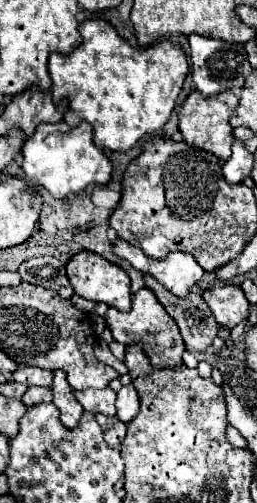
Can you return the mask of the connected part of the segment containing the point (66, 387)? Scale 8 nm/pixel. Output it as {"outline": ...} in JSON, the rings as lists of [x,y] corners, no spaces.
{"outline":[[[54,370],[54,382],[50,390],[54,394],[54,404],[60,410],[60,422],[66,428],[76,428],[80,422],[80,412],[84,412],[84,408],[80,408],[80,402],[74,398],[64,370]]]}

